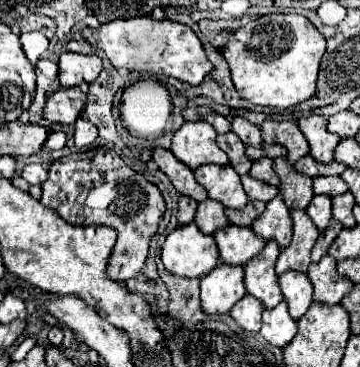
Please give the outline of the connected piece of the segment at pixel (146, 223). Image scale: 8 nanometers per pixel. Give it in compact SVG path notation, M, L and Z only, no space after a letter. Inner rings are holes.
M98 147L54 161L42 185L40 203L56 211L72 225L108 225L118 231L116 245L108 259L108 277L124 283L136 277L148 257L148 243L158 231L166 203L158 187L132 171L112 149Z

